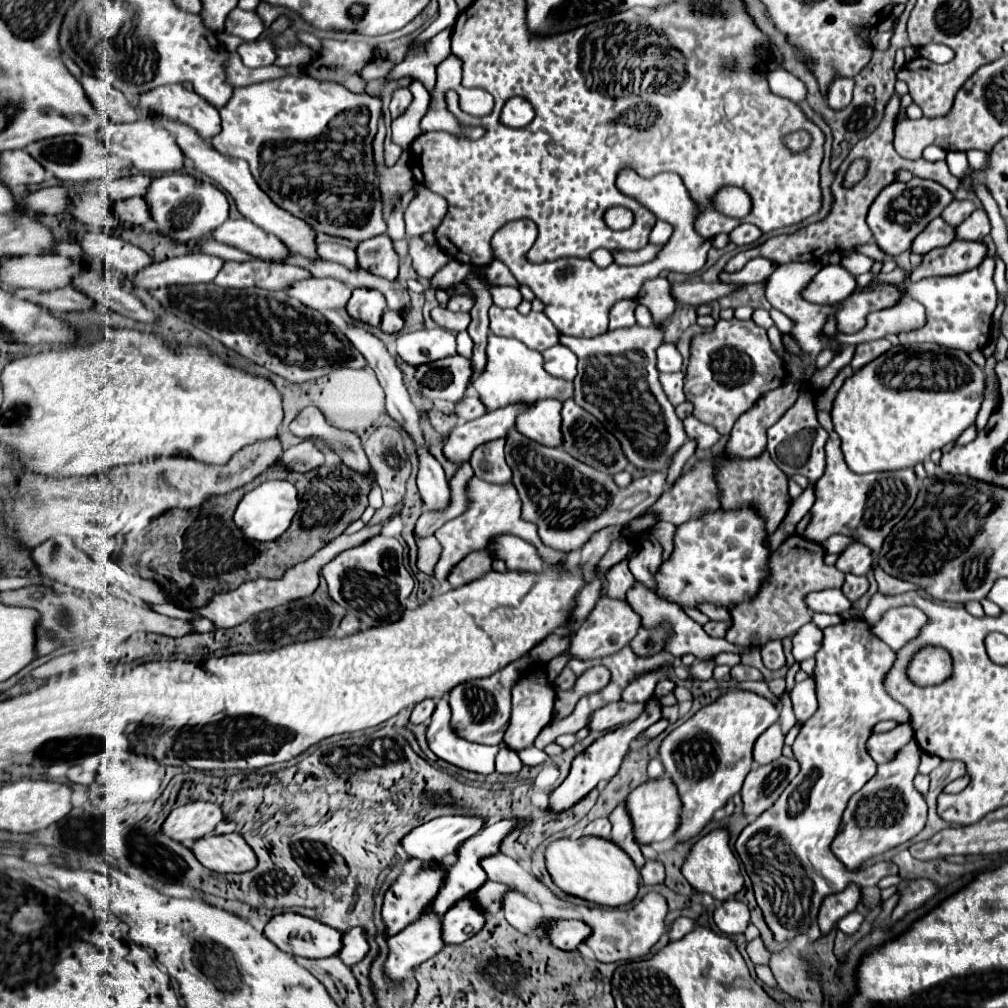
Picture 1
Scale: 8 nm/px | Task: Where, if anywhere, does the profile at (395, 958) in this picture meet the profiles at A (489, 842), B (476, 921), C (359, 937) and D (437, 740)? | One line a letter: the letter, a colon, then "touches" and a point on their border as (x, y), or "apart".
A: touches (434, 912)
B: touches (442, 931)
C: apart
D: apart

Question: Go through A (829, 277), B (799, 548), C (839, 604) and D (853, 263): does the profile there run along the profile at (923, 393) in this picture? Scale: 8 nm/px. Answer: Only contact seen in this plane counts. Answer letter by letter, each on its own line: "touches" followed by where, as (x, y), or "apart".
A: apart
B: apart
C: apart
D: apart

